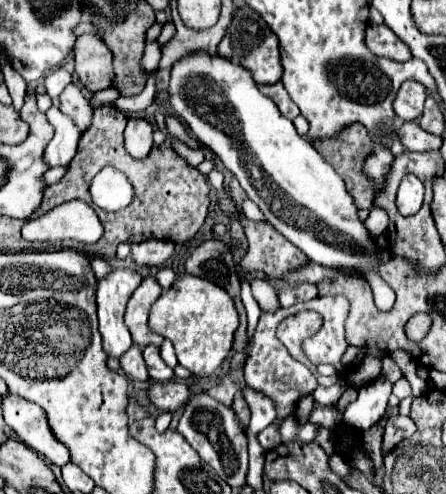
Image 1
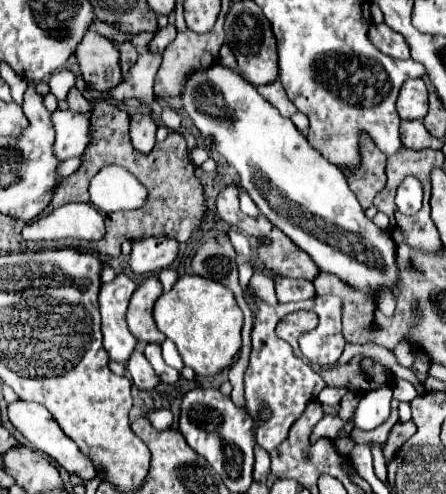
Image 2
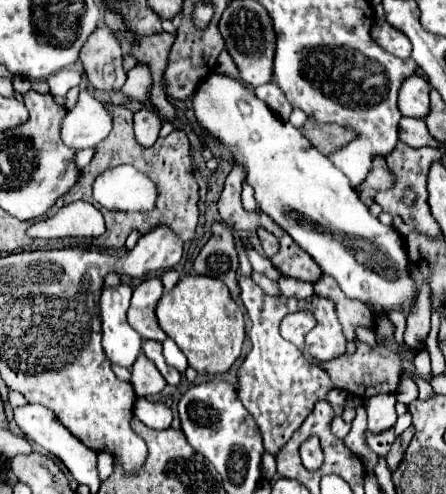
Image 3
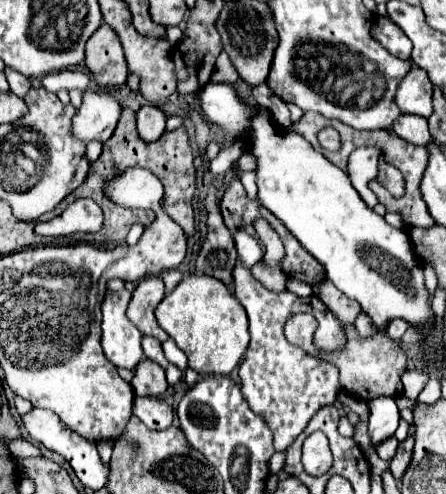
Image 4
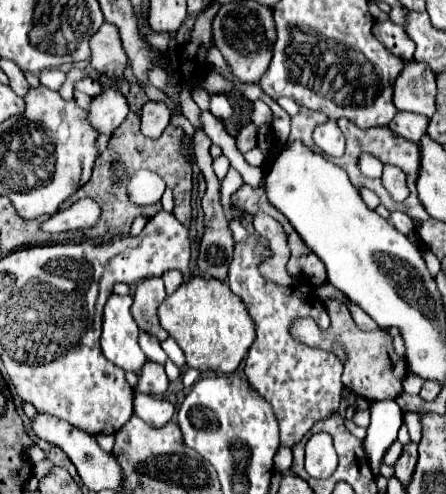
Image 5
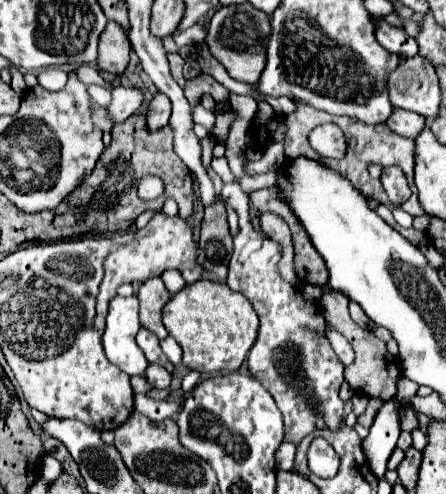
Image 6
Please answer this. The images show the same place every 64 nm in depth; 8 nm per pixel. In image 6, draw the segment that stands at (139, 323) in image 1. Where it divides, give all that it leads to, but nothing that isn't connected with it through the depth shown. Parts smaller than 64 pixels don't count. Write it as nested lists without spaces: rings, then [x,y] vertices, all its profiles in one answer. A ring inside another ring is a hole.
[[[150,278],[140,286],[138,300],[140,300],[140,322],[144,328],[154,332],[160,340],[168,336],[164,324],[162,324],[162,308],[172,298],[172,294],[166,290],[162,278]]]

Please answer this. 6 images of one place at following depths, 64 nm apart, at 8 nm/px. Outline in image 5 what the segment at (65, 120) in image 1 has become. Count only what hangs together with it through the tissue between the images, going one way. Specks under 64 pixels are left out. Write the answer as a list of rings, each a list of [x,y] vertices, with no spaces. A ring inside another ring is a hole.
[[[112,86],[106,88],[102,96],[94,98],[88,110],[88,120],[100,134],[112,134],[112,128],[120,126],[128,116],[128,112],[130,112],[130,104],[126,96]]]

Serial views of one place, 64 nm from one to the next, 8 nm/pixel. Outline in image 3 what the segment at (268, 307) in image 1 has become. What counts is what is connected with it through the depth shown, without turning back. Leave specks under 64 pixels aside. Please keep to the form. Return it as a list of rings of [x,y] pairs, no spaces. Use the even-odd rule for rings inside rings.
[[[252,272],[252,280],[270,296],[278,296],[280,294],[280,288],[278,288],[278,282],[276,280],[270,280],[268,276],[260,274],[260,272]]]

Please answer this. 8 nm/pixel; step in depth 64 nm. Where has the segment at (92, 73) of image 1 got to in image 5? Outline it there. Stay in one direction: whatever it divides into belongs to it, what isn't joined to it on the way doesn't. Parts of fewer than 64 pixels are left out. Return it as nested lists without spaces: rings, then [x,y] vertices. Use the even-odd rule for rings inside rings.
[[[104,22],[102,28],[92,36],[90,48],[92,48],[92,60],[90,60],[92,68],[108,78],[120,80],[128,64],[128,58],[118,28],[114,24]]]

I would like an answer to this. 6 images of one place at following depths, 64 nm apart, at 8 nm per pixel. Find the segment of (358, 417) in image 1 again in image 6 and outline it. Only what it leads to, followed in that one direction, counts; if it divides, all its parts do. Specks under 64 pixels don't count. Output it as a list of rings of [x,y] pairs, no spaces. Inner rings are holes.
[[[396,400],[384,402],[384,406],[380,408],[380,412],[370,428],[368,438],[364,438],[364,442],[362,442],[362,452],[368,460],[368,466],[372,468],[372,472],[378,478],[384,476],[388,458],[390,458],[392,450],[396,448],[396,440],[400,436],[398,408],[400,408],[400,404]]]

